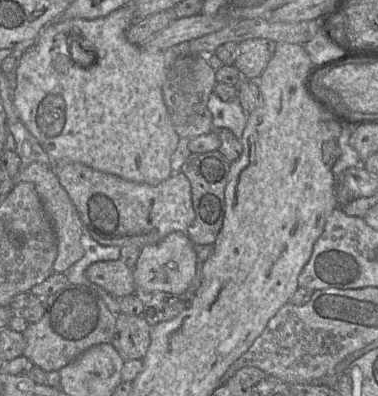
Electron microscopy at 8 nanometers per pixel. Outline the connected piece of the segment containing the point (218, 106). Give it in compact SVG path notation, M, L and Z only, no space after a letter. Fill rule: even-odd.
M213 91L207 107L212 114L214 130L227 128L237 139L241 139L247 123L247 113L242 108L238 95L231 101L222 101Z

